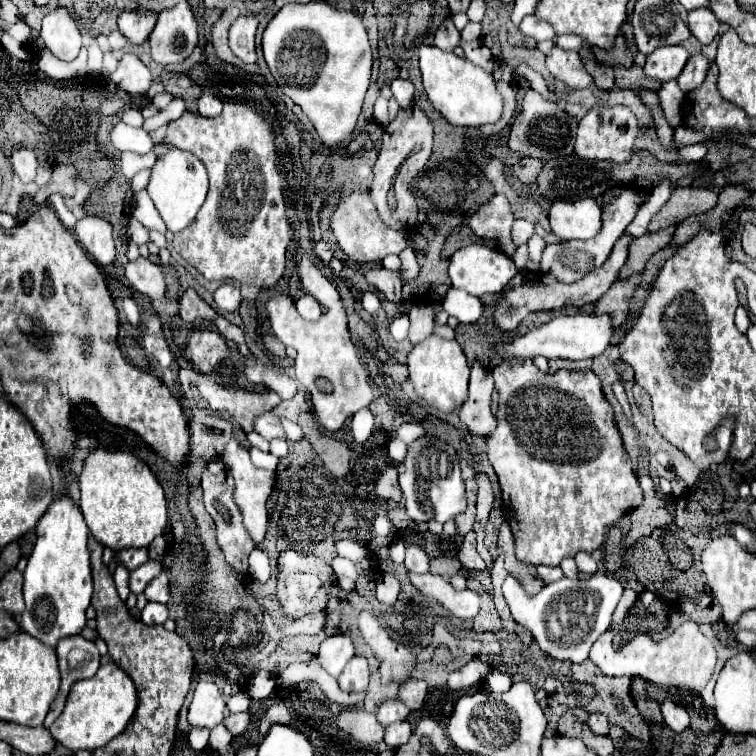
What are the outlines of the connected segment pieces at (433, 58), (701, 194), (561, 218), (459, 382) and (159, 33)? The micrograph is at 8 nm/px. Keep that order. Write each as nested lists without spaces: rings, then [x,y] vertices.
[[[420,47],[420,71],[424,81],[424,91],[432,101],[434,109],[454,127],[480,127],[486,123],[496,123],[502,117],[504,103],[496,89],[492,73],[482,67],[472,65],[468,59],[460,59],[454,53],[442,51],[438,47]]]
[[[686,187],[686,189],[674,189],[668,203],[650,219],[648,233],[654,233],[658,229],[664,229],[668,225],[678,225],[690,215],[704,213],[712,209],[718,201],[718,195],[714,189],[698,189],[698,187]]]
[[[592,197],[578,201],[554,201],[550,207],[550,229],[562,239],[590,239],[600,231],[602,207]]]
[[[430,335],[422,343],[414,345],[410,355],[408,355],[408,373],[410,381],[414,383],[416,393],[426,399],[432,407],[450,413],[460,407],[460,403],[466,401],[468,397],[468,377],[470,377],[470,367],[466,361],[466,355],[458,341],[442,339],[438,335]]]
[[[186,1],[164,9],[148,39],[152,59],[160,65],[182,63],[198,45],[198,23]]]

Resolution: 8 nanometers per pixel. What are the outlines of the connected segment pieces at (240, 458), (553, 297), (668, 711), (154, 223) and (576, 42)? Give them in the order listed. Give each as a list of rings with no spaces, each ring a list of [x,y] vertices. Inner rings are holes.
[[[230,439],[224,447],[222,453],[222,463],[226,465],[226,469],[232,473],[234,481],[236,481],[236,491],[234,491],[234,501],[242,511],[244,517],[244,525],[248,529],[248,533],[252,535],[254,543],[260,543],[266,537],[266,529],[268,529],[268,511],[266,511],[266,501],[272,493],[272,485],[274,485],[274,473],[266,471],[266,469],[258,469],[252,459],[248,449],[244,449],[236,439]]]
[[[622,235],[610,257],[606,259],[606,263],[602,267],[596,267],[592,269],[590,273],[586,273],[582,279],[574,281],[574,283],[560,283],[554,279],[554,275],[550,273],[530,273],[530,271],[518,271],[512,281],[508,281],[508,285],[502,289],[502,295],[500,299],[496,301],[496,307],[494,307],[494,315],[492,315],[492,321],[494,325],[500,329],[500,331],[514,331],[522,319],[526,317],[526,313],[532,313],[532,311],[554,311],[554,309],[560,309],[560,307],[566,307],[566,305],[574,305],[574,307],[584,307],[586,303],[594,303],[598,301],[608,289],[610,285],[618,279],[618,271],[620,267],[626,263],[626,257],[628,257],[628,243],[632,241],[632,237],[628,235]],[[516,307],[516,311],[512,315],[508,315],[508,309]]]
[[[672,701],[662,703],[662,715],[664,715],[664,723],[676,733],[682,733],[690,725],[688,713],[682,707],[678,707],[676,703],[672,703]]]
[[[146,189],[134,195],[130,216],[140,223],[144,223],[144,227],[148,227],[148,229],[156,229],[160,233],[166,233],[164,221],[160,219],[160,215],[158,215],[158,211],[156,211]]]
[[[568,33],[568,35],[560,35],[560,37],[556,37],[556,45],[560,45],[562,49],[570,49],[570,51],[580,51],[580,45],[582,45],[582,39],[580,39],[580,35],[576,35],[576,33]]]

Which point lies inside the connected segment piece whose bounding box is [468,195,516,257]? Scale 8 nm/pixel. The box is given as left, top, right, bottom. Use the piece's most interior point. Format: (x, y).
(493, 220)

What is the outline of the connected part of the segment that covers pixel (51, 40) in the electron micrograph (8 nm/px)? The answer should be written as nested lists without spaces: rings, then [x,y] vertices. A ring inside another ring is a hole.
[[[58,7],[50,11],[42,19],[42,31],[40,37],[44,43],[48,43],[48,49],[58,57],[58,59],[76,59],[80,47],[82,47],[82,37],[78,31],[76,21],[70,17],[68,9]]]

